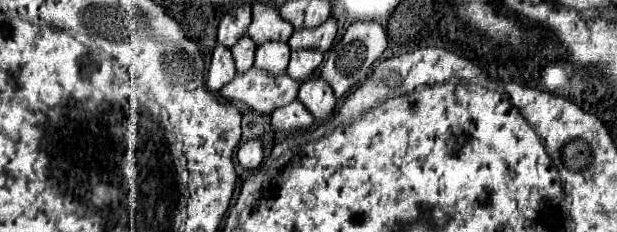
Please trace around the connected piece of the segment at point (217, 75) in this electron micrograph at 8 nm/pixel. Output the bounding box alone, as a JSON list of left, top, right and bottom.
[207,45,235,93]

